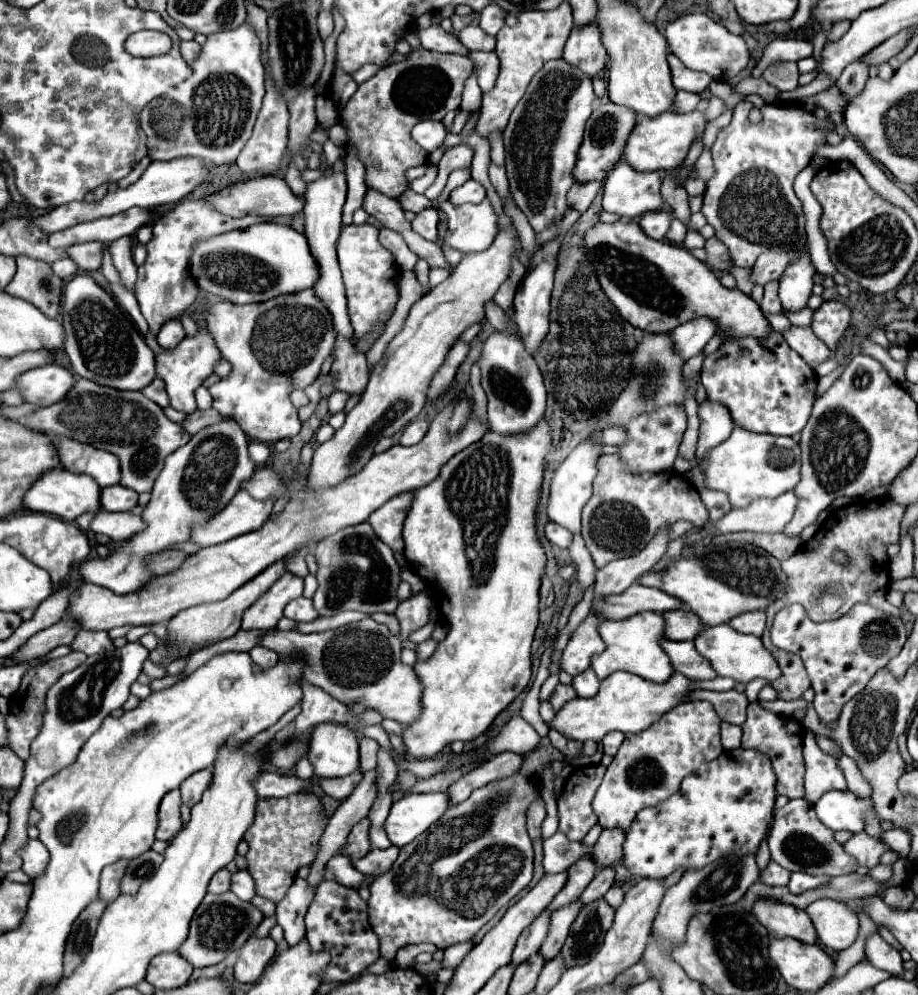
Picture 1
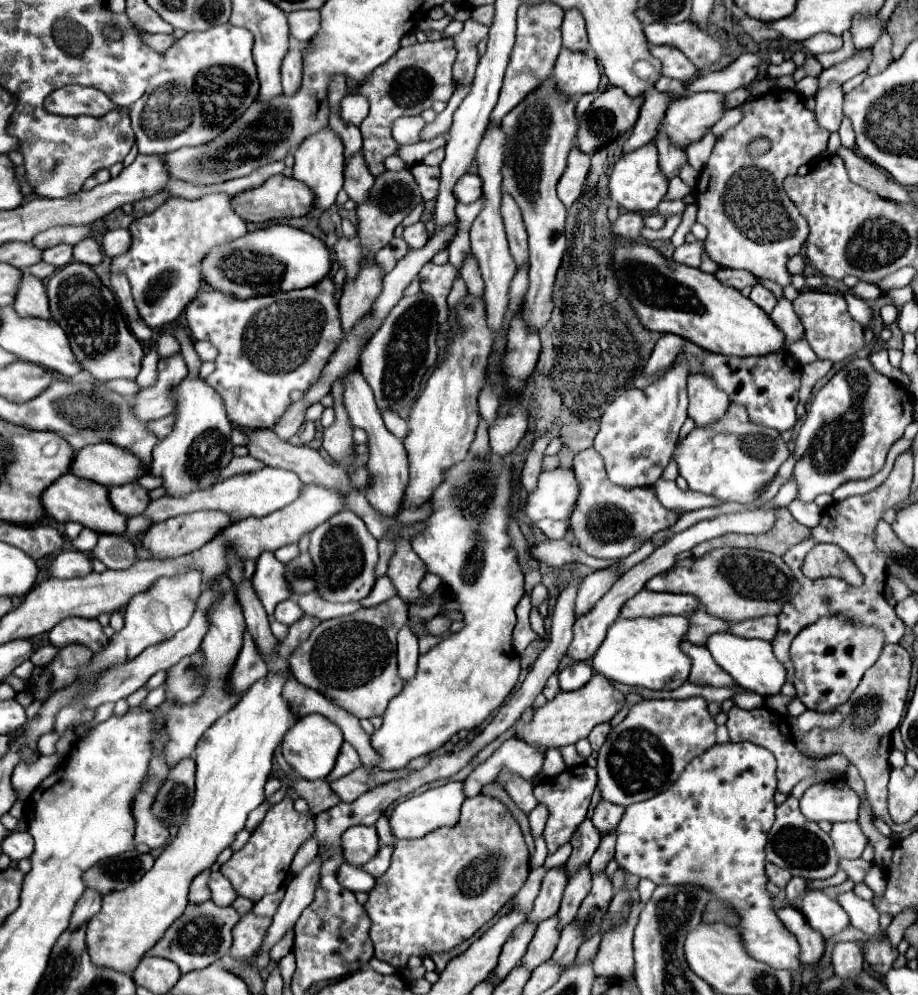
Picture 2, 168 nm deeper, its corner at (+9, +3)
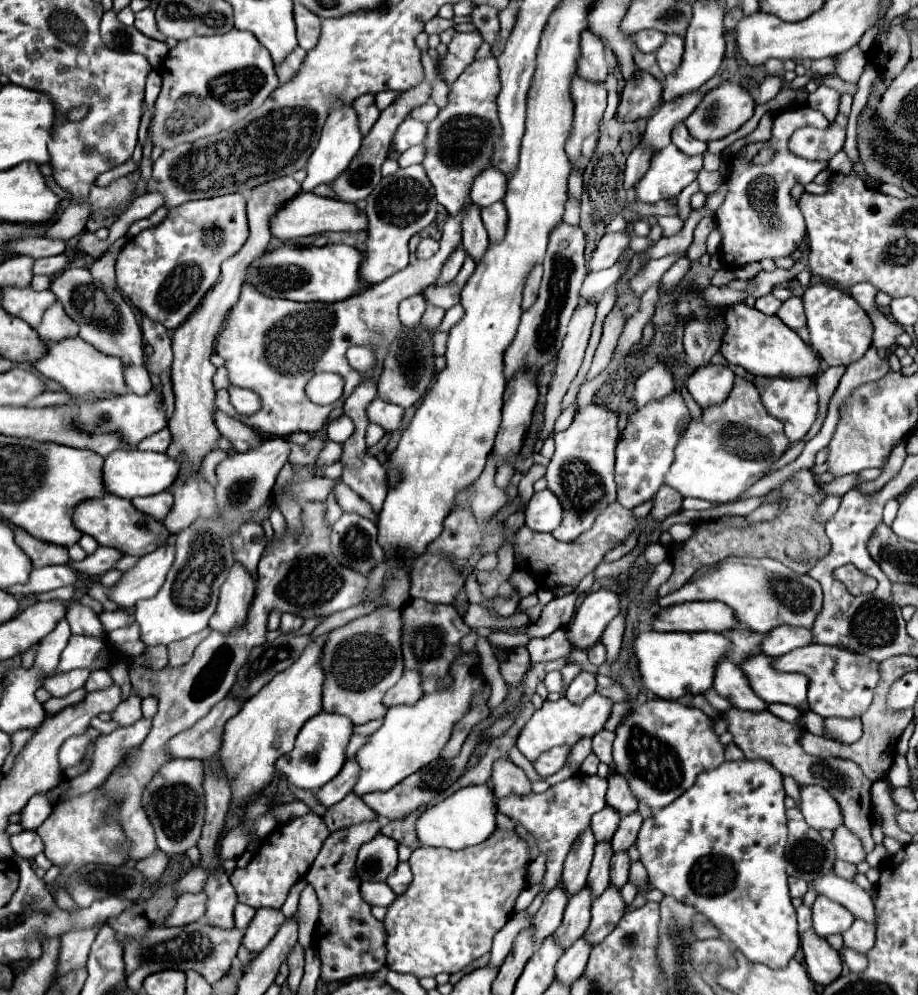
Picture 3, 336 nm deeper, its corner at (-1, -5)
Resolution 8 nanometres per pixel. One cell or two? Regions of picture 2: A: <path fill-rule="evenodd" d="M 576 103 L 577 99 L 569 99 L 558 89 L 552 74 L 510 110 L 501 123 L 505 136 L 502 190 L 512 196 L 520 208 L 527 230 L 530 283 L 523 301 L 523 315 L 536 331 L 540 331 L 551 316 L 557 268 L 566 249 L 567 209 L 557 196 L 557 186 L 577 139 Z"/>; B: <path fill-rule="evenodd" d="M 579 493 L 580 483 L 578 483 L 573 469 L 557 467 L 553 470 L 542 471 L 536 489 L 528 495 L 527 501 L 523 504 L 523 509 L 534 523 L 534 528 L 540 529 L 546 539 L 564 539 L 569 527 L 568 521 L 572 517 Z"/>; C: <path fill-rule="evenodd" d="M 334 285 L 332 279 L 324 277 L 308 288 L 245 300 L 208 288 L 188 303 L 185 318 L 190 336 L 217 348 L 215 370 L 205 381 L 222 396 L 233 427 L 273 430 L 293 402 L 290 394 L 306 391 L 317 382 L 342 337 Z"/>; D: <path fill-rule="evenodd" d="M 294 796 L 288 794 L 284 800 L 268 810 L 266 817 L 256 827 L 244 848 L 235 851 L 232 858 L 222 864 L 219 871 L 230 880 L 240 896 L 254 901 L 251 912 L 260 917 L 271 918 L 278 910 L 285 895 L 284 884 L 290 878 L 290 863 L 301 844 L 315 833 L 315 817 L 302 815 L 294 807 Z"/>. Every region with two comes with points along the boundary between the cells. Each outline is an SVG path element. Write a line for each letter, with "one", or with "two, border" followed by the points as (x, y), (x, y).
A: one
B: two, border (567, 522), (553, 518), (541, 518), (534, 524)
C: one
D: two, border (283, 886), (262, 896), (254, 903)

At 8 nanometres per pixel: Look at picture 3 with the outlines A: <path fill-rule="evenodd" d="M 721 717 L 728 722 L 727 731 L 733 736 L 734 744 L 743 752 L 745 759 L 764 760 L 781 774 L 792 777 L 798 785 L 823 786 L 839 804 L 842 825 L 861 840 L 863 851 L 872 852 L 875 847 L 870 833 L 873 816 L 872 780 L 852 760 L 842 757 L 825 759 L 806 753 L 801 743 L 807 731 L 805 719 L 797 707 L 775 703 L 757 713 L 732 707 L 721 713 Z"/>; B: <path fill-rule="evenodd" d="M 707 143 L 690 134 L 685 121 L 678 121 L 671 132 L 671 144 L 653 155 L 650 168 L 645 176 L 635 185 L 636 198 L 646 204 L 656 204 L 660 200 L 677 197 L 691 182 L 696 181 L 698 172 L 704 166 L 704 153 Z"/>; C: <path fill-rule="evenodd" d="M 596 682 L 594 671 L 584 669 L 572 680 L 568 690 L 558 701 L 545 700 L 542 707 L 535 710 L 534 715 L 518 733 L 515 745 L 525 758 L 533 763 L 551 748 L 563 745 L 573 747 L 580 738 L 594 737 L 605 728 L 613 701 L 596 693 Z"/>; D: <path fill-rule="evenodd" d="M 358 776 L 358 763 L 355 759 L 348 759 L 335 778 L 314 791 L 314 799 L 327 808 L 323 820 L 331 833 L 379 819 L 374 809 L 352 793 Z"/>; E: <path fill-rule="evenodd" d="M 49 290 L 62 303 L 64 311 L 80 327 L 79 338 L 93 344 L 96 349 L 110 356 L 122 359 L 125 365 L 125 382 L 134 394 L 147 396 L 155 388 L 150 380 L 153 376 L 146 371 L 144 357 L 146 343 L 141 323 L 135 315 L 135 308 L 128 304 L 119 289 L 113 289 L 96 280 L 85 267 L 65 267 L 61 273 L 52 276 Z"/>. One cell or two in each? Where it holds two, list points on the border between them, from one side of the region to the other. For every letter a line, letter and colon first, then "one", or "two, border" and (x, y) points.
A: two, border (766, 709), (785, 721), (793, 721), (801, 715)
B: two, border (671, 144), (673, 143), (682, 152), (689, 155), (703, 154)
C: two, border (595, 691), (579, 703), (572, 703), (562, 695)
D: two, border (351, 793), (348, 793), (327, 809)
E: one

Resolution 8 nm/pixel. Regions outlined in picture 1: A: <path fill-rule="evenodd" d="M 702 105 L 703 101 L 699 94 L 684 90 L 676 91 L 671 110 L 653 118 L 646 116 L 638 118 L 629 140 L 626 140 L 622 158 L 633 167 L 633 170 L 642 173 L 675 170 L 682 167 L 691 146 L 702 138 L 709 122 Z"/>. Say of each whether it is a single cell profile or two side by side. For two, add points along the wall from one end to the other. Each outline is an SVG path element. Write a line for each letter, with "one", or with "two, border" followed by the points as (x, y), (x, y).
A: two, border (702, 106), (688, 113), (670, 111)

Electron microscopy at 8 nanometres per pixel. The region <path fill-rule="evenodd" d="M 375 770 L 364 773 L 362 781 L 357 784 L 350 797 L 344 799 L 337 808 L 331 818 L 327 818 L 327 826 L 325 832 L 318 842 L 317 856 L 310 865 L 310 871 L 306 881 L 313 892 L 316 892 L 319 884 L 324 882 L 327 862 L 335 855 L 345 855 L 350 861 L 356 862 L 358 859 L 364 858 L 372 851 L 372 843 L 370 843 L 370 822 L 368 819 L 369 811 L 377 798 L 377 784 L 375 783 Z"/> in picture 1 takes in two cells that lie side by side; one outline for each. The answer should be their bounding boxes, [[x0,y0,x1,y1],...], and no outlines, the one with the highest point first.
[[306,770,377,892],[340,818,371,862]]

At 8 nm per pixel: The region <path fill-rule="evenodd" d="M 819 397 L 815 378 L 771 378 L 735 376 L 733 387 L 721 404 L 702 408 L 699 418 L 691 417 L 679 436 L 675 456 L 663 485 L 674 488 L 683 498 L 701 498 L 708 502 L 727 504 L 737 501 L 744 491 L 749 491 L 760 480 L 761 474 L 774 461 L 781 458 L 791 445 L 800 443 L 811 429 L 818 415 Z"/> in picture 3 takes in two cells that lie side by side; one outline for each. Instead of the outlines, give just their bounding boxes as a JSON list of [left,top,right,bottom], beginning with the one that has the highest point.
[[663,376,789,505],[752,376,819,445]]

